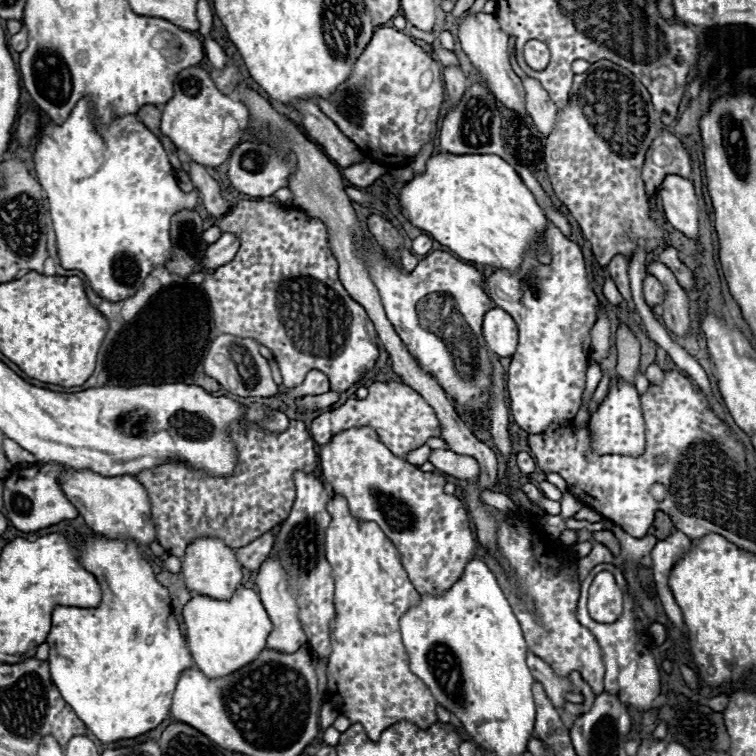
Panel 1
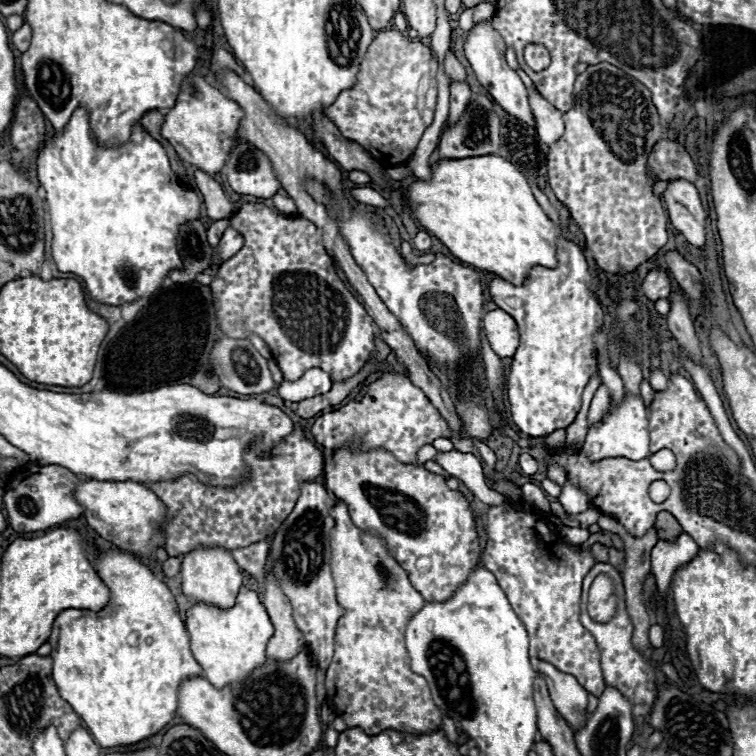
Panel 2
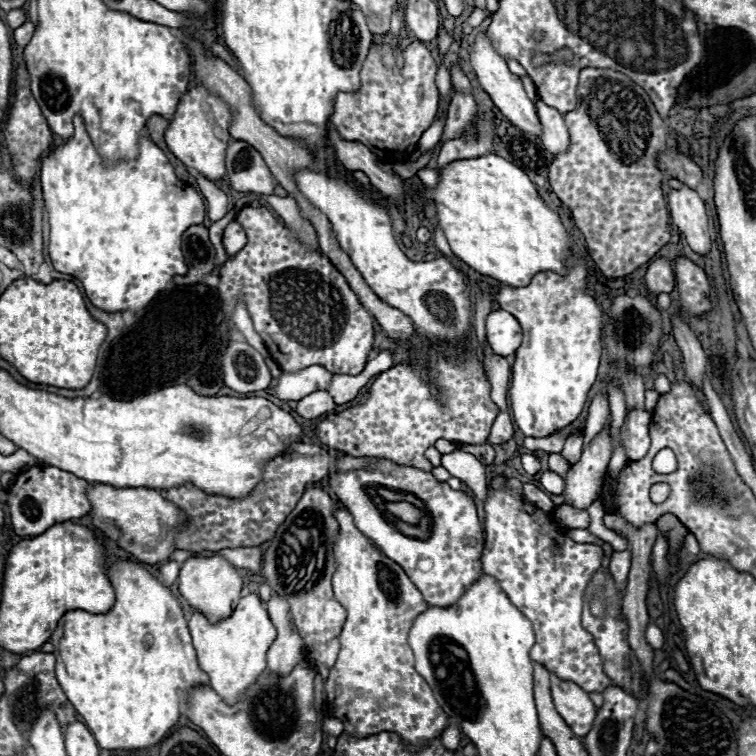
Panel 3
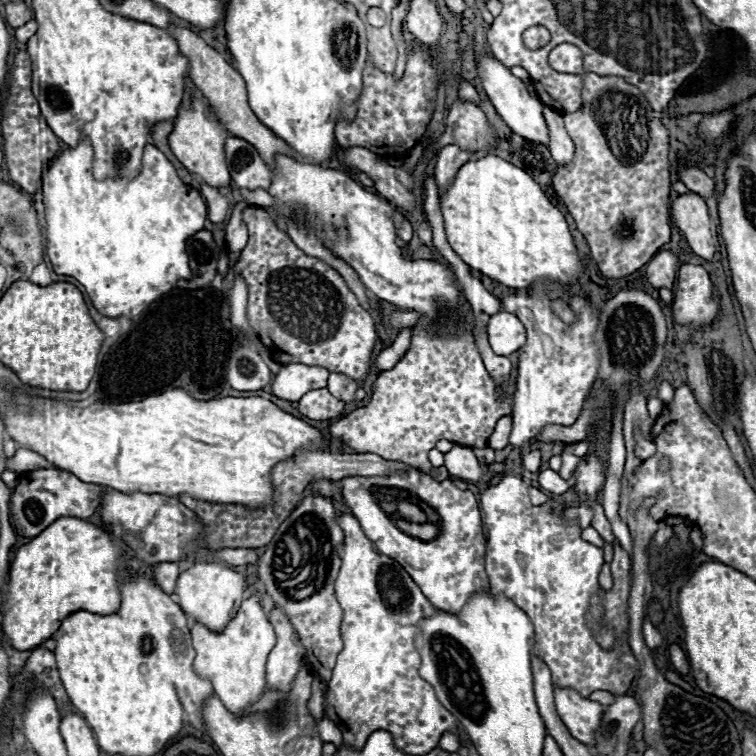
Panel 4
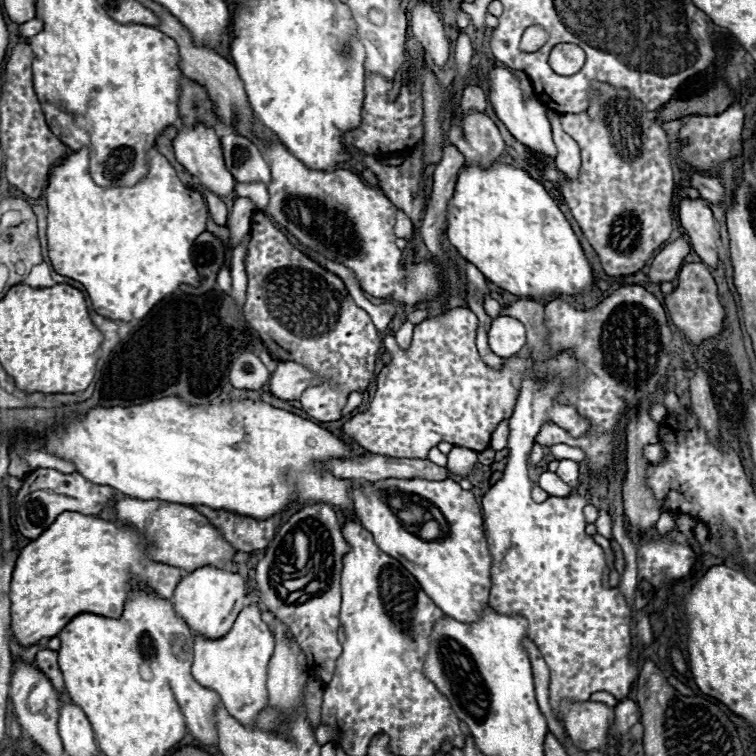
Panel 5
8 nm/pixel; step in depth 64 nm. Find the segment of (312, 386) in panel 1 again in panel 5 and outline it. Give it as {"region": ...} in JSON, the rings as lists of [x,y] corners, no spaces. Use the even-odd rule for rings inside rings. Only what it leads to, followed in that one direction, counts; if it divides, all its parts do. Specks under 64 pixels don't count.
{"region":[[[280,362],[270,378],[270,392],[282,400],[300,400],[302,392],[310,386],[318,386],[324,380],[296,362]]]}

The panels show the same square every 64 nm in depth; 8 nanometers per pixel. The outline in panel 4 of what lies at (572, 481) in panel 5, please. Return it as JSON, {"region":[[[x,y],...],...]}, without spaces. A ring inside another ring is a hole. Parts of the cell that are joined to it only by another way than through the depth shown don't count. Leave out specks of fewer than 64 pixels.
{"region":[[[566,444],[564,452],[562,452],[562,468],[560,468],[560,476],[564,476],[564,480],[570,480],[572,478],[572,472],[576,470],[576,464],[580,462],[578,456],[572,454],[576,444]]]}

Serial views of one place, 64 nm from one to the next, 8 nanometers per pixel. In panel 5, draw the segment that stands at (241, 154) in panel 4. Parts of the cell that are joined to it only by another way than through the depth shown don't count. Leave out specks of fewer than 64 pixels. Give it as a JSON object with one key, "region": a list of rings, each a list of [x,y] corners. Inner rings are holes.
{"region":[[[226,134],[222,136],[222,148],[226,166],[236,182],[270,182],[270,166],[252,140],[240,134]]]}

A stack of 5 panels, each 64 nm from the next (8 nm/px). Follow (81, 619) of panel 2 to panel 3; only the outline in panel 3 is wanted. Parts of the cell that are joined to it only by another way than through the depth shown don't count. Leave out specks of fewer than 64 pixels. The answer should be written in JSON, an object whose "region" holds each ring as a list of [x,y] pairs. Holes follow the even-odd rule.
{"region":[[[128,560],[108,562],[106,576],[116,592],[114,606],[106,614],[70,610],[58,620],[58,626],[50,636],[50,642],[54,644],[52,654],[56,656],[56,678],[66,698],[84,718],[84,724],[90,728],[100,748],[150,748],[166,738],[180,718],[178,688],[182,696],[186,696],[192,686],[208,684],[208,675],[198,665],[180,602],[162,582],[158,582],[146,568]]]}

